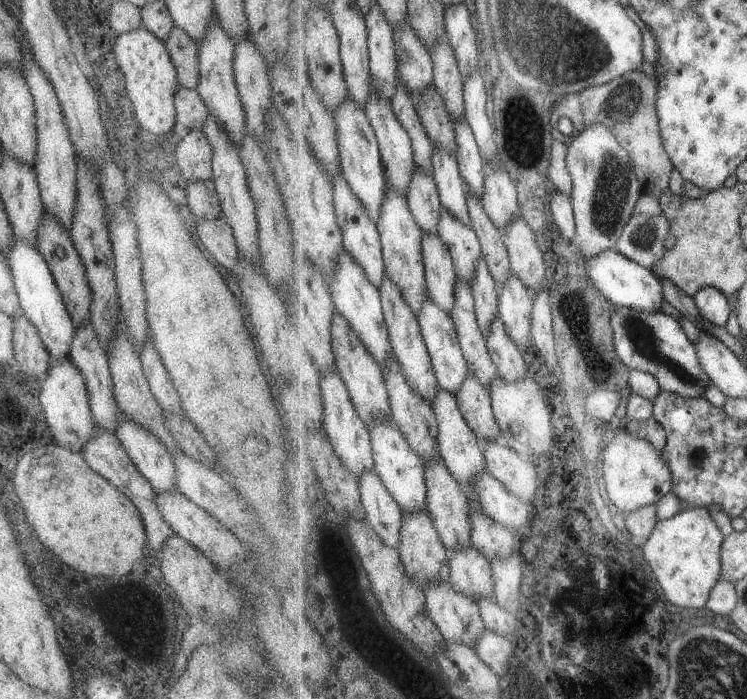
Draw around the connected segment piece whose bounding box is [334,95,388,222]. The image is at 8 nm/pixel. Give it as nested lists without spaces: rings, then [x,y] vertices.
[[[347,95],[347,98],[343,100],[343,106],[339,106],[339,110],[335,112],[334,117],[337,121],[337,142],[343,174],[347,178],[347,182],[351,184],[355,196],[365,204],[369,216],[379,222],[383,202],[387,198],[388,184],[378,134],[375,132],[375,127],[371,126],[366,110],[363,110],[363,107],[359,106],[350,95]]]

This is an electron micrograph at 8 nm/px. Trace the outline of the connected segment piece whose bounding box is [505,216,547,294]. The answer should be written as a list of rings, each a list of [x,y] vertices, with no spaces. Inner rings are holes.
[[[522,216],[509,222],[507,230],[507,246],[509,250],[511,269],[527,286],[539,292],[539,288],[545,284],[545,274],[547,274],[547,264],[535,232],[531,230],[529,224]]]

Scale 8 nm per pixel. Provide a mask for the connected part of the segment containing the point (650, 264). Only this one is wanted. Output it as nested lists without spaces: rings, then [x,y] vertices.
[[[663,212],[656,216],[635,214],[625,225],[614,248],[641,266],[652,269],[667,252],[663,242],[670,232],[670,219]]]

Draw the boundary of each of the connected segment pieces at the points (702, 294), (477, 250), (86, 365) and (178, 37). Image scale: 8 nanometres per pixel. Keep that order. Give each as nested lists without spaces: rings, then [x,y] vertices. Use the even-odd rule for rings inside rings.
[[[707,286],[699,290],[693,298],[697,302],[697,308],[707,321],[717,325],[724,326],[731,316],[731,304],[727,300],[727,295],[715,286]]]
[[[443,208],[439,221],[439,234],[454,258],[455,272],[458,280],[473,286],[475,270],[482,261],[482,242],[479,242],[475,229],[455,218],[455,214]]]
[[[91,321],[79,328],[74,328],[73,340],[71,340],[70,359],[77,367],[77,370],[83,376],[85,382],[85,390],[87,390],[87,398],[89,398],[89,408],[94,423],[111,432],[115,436],[115,428],[117,428],[117,414],[121,414],[115,398],[113,398],[113,382],[108,367],[108,354],[103,352],[103,347],[99,344],[99,340],[95,338]]]
[[[173,26],[164,45],[173,63],[178,86],[196,90],[199,68],[195,42],[183,30]]]

